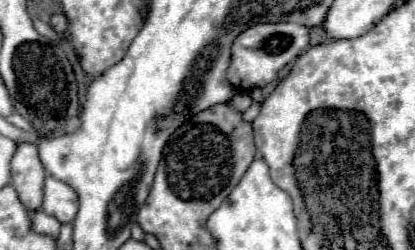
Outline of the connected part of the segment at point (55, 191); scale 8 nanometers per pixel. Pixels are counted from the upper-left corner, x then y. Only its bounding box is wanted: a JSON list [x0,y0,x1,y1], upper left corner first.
[42,176,78,224]

